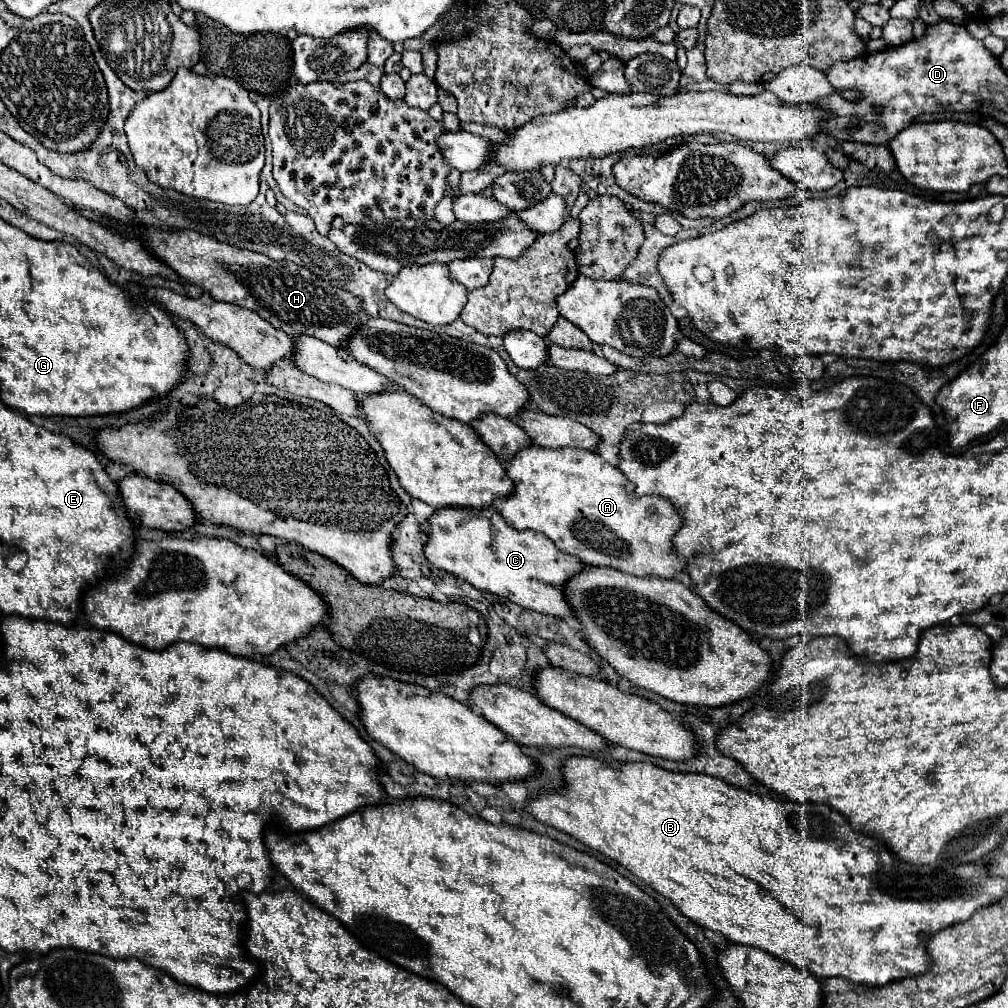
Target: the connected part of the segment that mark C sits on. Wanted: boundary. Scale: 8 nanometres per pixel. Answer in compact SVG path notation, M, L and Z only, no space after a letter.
M491 506L481 510L439 508L427 524L423 554L431 566L469 582L477 590L509 598L521 608L551 616L571 616L571 606L563 598L563 582L579 572L581 562L561 552L545 534L517 532Z

